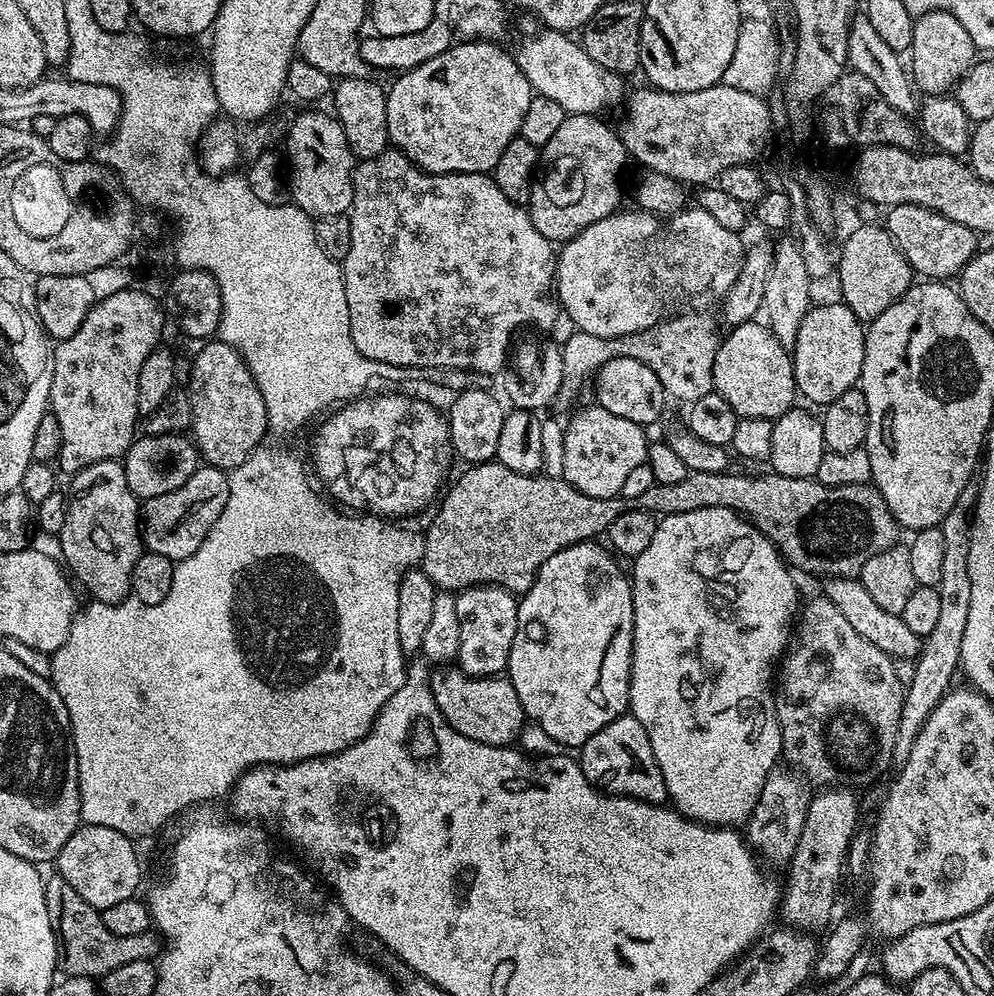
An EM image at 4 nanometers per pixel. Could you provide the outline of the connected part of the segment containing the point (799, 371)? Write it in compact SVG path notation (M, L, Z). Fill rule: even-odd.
M843 302L837 304L820 304L812 306L802 320L801 329L795 348L791 351L792 369L796 379L796 390L801 397L809 400L807 403L826 406L834 402L834 398L846 394L846 390L857 387L862 374L862 362L864 361L864 334L866 328L859 317L855 316Z

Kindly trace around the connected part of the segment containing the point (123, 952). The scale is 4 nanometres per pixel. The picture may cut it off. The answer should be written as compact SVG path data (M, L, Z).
M59 874L49 875L44 882L44 897L48 903L50 922L56 930L56 951L58 953L58 968L65 977L87 976L89 978L102 978L126 962L135 960L152 960L159 957L161 948L148 941L145 932L142 934L129 934L121 938L118 934L110 934L102 922L98 909L90 906L66 878Z

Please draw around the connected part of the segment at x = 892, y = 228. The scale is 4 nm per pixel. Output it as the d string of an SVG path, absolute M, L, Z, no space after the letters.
M897 204L889 207L887 212L888 233L894 238L894 242L902 250L902 254L907 256L913 273L920 275L921 272L924 275L921 277L931 278L936 282L959 277L978 251L977 233L965 224L950 222L950 218L946 218L934 210L917 204Z

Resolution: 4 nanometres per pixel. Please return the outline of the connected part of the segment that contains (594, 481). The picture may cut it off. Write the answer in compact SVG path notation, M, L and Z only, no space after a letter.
M591 407L574 413L564 428L564 449L560 452L564 463L562 476L574 490L590 494L590 498L614 500L621 495L622 484L629 473L646 463L650 437L641 425L630 422L630 418L618 418L618 414L610 414L610 410Z

